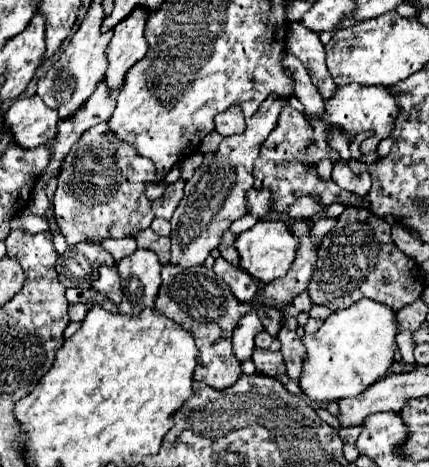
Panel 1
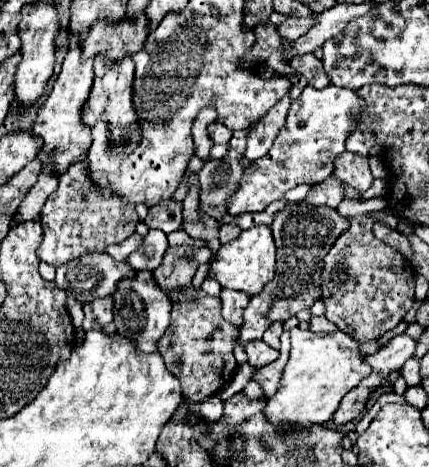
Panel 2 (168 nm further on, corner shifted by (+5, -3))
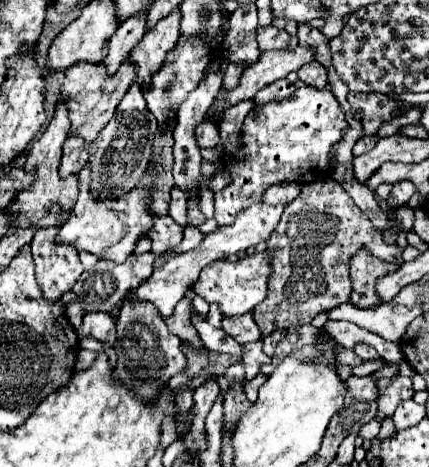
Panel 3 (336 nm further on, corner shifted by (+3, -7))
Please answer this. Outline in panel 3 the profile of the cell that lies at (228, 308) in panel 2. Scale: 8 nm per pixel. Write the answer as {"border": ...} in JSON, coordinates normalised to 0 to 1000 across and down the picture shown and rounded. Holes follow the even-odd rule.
{"border":[[[587,670],[555,675],[550,683],[522,679],[522,683],[517,683],[517,704],[522,704],[536,722],[545,722],[555,734],[583,734],[583,730],[611,726]]]}

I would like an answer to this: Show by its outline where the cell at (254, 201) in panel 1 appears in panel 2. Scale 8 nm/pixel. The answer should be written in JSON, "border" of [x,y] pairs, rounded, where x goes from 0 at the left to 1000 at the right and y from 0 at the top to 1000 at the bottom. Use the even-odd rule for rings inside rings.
{"border":[[[774,178],[755,191],[713,182],[699,208],[681,216],[667,263],[648,281],[625,328],[569,362],[555,409],[527,430],[527,452],[536,460],[615,452],[634,430],[657,426],[657,418],[681,400],[704,392],[741,396],[769,379],[779,366],[774,345],[802,328],[802,302],[825,281],[839,255],[839,233],[844,212],[834,212],[834,203],[816,191],[783,186]]]}

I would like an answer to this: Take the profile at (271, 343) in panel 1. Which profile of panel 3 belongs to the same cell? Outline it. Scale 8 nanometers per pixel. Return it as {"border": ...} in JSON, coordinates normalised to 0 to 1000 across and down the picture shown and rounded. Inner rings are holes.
{"border":[[[597,730],[597,734],[573,734],[569,739],[564,773],[573,782],[573,812],[587,812],[606,799],[606,786],[615,777],[629,777],[629,764],[611,752],[611,730]]]}

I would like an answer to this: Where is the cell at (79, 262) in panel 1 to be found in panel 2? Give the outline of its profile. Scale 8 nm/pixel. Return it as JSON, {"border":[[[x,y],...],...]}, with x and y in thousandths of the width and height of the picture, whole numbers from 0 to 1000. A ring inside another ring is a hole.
{"border":[[[200,542],[200,546],[131,576],[131,615],[149,619],[159,627],[159,636],[168,636],[186,649],[210,649],[219,640],[256,636],[270,623],[275,602],[312,597],[317,585],[322,580],[298,559],[275,563],[275,559],[256,555],[256,546],[242,546],[242,542]]]}

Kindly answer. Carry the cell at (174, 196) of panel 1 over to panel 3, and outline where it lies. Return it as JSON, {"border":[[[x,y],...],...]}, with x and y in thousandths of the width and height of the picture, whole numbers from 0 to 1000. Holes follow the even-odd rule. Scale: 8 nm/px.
{"border":[[[396,460],[364,465],[359,482],[345,495],[345,507],[354,512],[354,542],[378,542],[396,529],[410,529],[424,516],[424,490]]]}

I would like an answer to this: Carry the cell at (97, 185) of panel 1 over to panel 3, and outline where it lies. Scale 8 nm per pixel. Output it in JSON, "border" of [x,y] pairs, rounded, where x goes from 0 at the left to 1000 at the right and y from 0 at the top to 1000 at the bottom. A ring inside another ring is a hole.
{"border":[[[107,486],[84,495],[70,529],[84,563],[84,602],[107,640],[140,640],[163,623],[191,585],[182,537],[159,520],[131,520],[140,486]]]}

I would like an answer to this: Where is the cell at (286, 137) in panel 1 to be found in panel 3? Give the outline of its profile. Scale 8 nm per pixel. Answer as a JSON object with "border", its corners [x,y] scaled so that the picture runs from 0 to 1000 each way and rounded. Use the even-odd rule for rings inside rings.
{"border":[[[648,169],[643,178],[606,191],[592,208],[592,233],[629,221],[629,216],[653,216],[653,212],[667,212],[671,203],[681,203],[690,195],[685,182],[676,182],[667,169]]]}

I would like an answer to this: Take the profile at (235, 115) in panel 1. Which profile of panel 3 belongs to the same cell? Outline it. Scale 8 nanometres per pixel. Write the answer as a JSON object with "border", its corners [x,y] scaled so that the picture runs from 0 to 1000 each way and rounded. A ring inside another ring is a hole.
{"border":[[[476,259],[457,272],[457,302],[466,315],[503,315],[508,310],[508,272],[490,259]]]}

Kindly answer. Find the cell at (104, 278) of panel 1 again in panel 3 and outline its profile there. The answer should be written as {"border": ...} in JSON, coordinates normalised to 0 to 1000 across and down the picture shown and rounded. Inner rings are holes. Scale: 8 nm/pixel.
{"border":[[[200,670],[196,675],[196,692],[186,704],[186,717],[214,717],[233,730],[270,730],[270,696],[266,696],[266,679],[252,670]]]}

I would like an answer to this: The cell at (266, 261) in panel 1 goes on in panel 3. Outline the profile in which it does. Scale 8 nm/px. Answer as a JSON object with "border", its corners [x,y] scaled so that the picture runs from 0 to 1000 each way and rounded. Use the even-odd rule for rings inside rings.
{"border":[[[615,533],[606,542],[573,546],[569,555],[555,555],[545,563],[513,555],[494,563],[494,572],[476,572],[448,619],[452,627],[471,632],[480,645],[503,645],[522,675],[564,675],[587,666],[620,636],[620,606],[629,585],[634,572],[625,572],[625,537]]]}

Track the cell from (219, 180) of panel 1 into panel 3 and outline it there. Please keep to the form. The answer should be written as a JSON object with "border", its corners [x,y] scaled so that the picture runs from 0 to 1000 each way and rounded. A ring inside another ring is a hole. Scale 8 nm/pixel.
{"border":[[[429,636],[410,653],[406,670],[392,683],[382,683],[382,692],[396,713],[415,717],[424,730],[438,730],[452,743],[466,743],[466,722],[462,722],[452,696],[443,692],[443,666],[448,666],[448,645],[438,636]]]}

